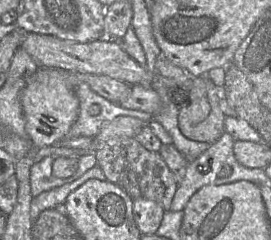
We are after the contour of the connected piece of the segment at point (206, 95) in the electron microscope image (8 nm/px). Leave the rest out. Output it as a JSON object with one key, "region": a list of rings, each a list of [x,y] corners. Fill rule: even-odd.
{"region":[[[199,75],[191,79],[187,102],[179,106],[178,126],[181,133],[190,140],[213,144],[225,130],[226,115],[221,111],[219,101],[222,87],[216,86],[207,75]]]}

